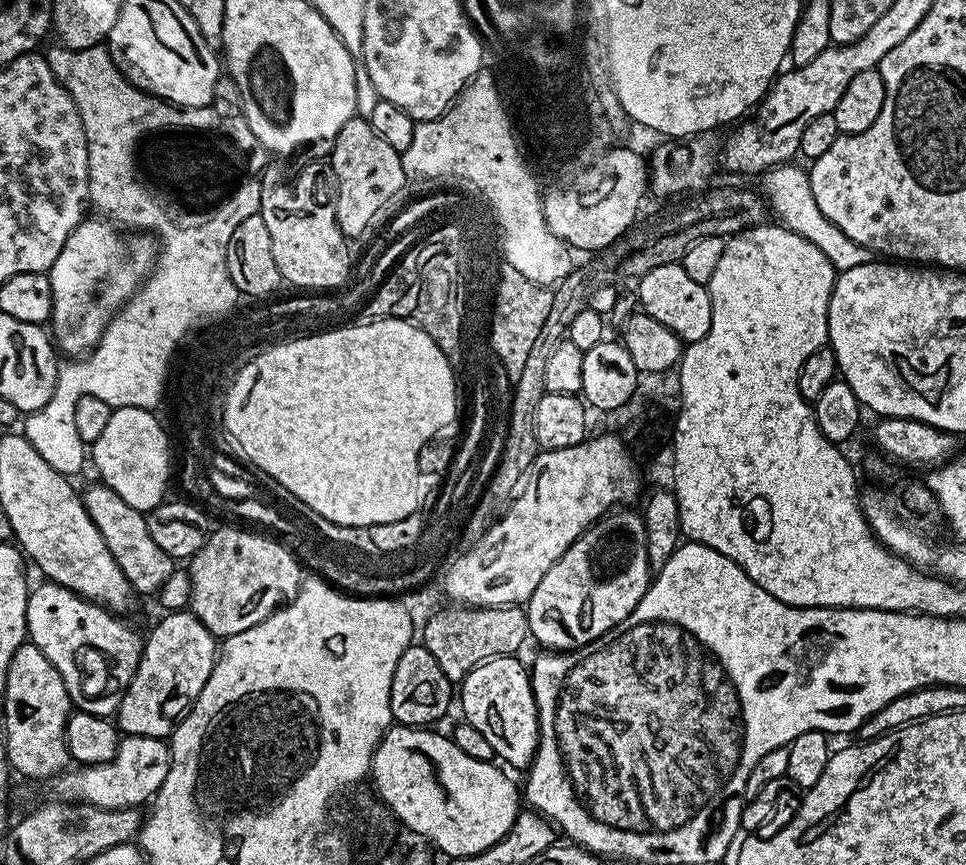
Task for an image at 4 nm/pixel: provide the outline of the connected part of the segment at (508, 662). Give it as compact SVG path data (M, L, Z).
M515 655L495 656L490 658L485 664L479 664L463 680L458 688L458 708L464 711L463 719L474 730L478 730L486 742L490 742L493 753L497 757L501 756L508 764L513 764L516 768L527 769L532 763L532 758L536 754L536 747L540 741L540 723L536 717L536 699L532 693L532 677L526 664L516 660Z

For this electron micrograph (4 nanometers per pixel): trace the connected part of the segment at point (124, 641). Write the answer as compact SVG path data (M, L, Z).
M40 583L44 584L37 588L35 585L28 593L27 639L38 646L38 650L50 658L58 674L62 674L68 697L79 711L105 718L119 713L122 698L140 661L142 636L107 608L85 600L60 584Z

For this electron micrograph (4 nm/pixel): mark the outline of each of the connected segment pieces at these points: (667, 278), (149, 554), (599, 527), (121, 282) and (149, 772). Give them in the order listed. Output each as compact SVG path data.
M681 264L654 266L650 274L639 277L638 284L638 304L647 316L662 322L662 326L672 330L685 345L706 338L712 317L710 294L705 285L694 282L694 278L686 274Z
M95 483L88 489L83 489L82 499L94 526L98 526L98 534L102 534L110 554L114 554L114 562L118 562L122 574L126 574L137 593L159 593L161 586L174 571L172 556L166 554L166 550L162 550L158 542L154 542L154 538L150 538L145 513L134 510L126 502L122 502L122 498L118 498L118 494L114 494L114 490L110 490L107 484Z
M624 506L601 516L576 539L570 550L566 550L566 554L562 554L562 558L558 558L558 562L554 562L554 566L550 566L550 570L546 570L542 582L538 582L538 590L534 590L534 594L526 602L526 611L531 639L536 639L541 644L541 649L563 654L595 645L601 638L619 629L620 624L646 594L650 583L646 526L643 515L639 511L632 511L636 510Z
M95 219L81 220L46 273L52 287L50 336L68 358L83 357L96 347L106 325L142 287L158 259L155 235L144 230L121 230L107 219Z
M125 735L110 762L65 770L55 777L54 785L60 795L57 797L64 802L87 802L99 808L135 808L147 805L155 797L162 782L166 782L171 765L172 749L167 739Z

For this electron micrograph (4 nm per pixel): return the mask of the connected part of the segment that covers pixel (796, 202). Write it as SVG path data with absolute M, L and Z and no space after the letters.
M792 162L779 164L778 167L763 173L762 196L771 215L773 212L777 216L773 217L794 234L802 234L802 238L814 242L814 246L818 246L818 250L822 250L822 254L830 258L830 266L834 266L837 273L854 270L854 266L869 263L870 253L858 246L858 242L846 238L846 234L842 234L842 230L838 230L838 226L834 226L834 222L830 222L826 214L822 214L822 210L818 210L818 202L814 202L814 194L810 190L808 172L795 168L794 165Z

